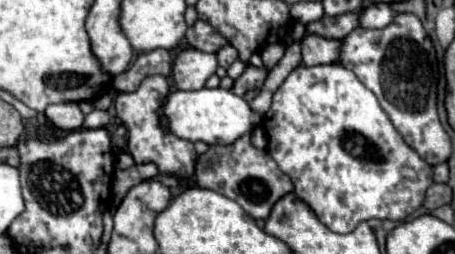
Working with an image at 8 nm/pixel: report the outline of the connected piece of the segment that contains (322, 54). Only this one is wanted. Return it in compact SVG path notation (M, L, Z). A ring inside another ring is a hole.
M307 35L301 41L303 59L301 65L321 65L321 63L337 63L343 47L343 39L325 39L319 35Z

